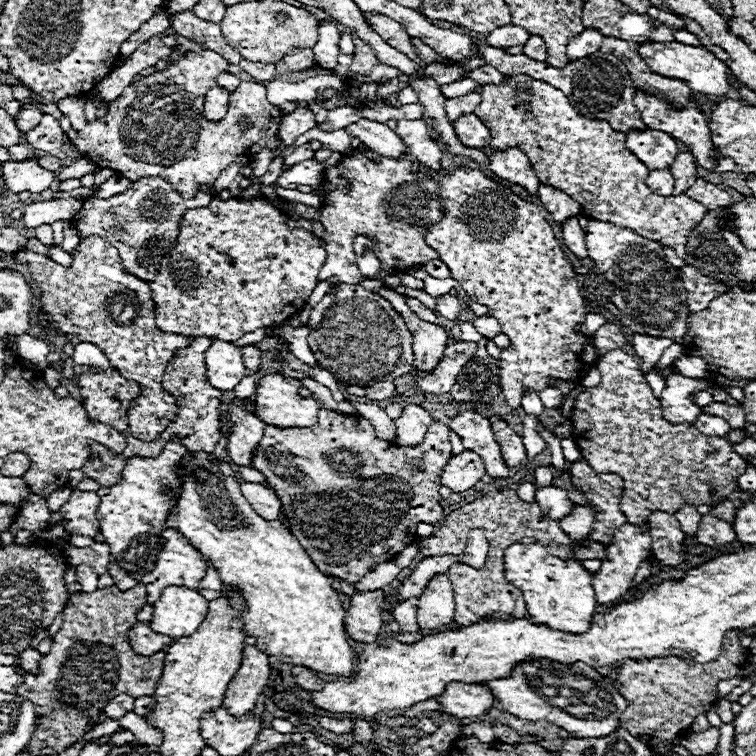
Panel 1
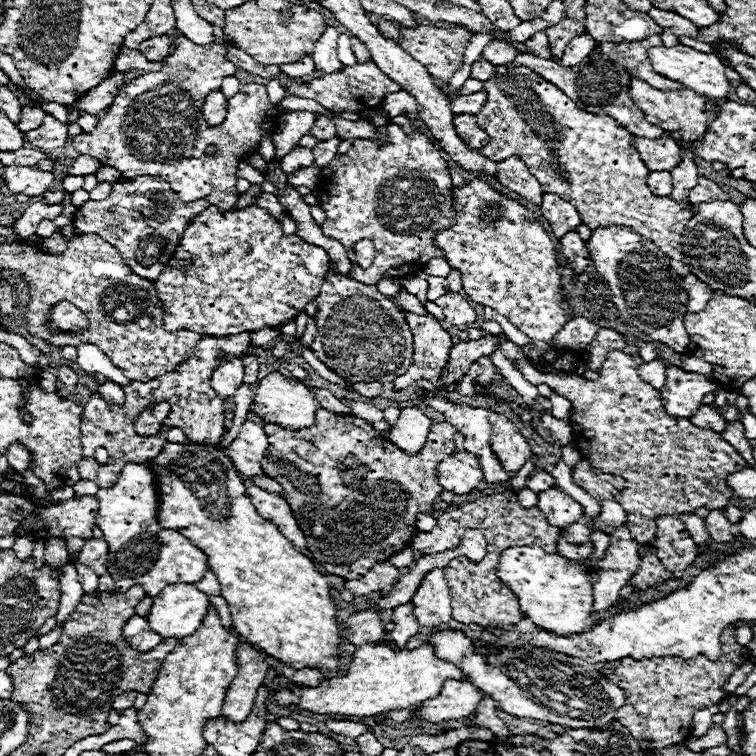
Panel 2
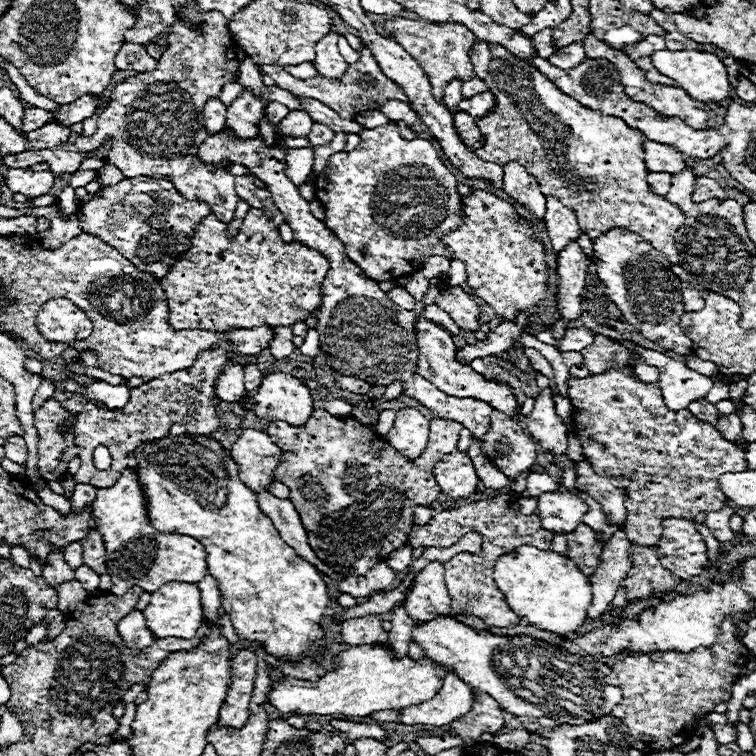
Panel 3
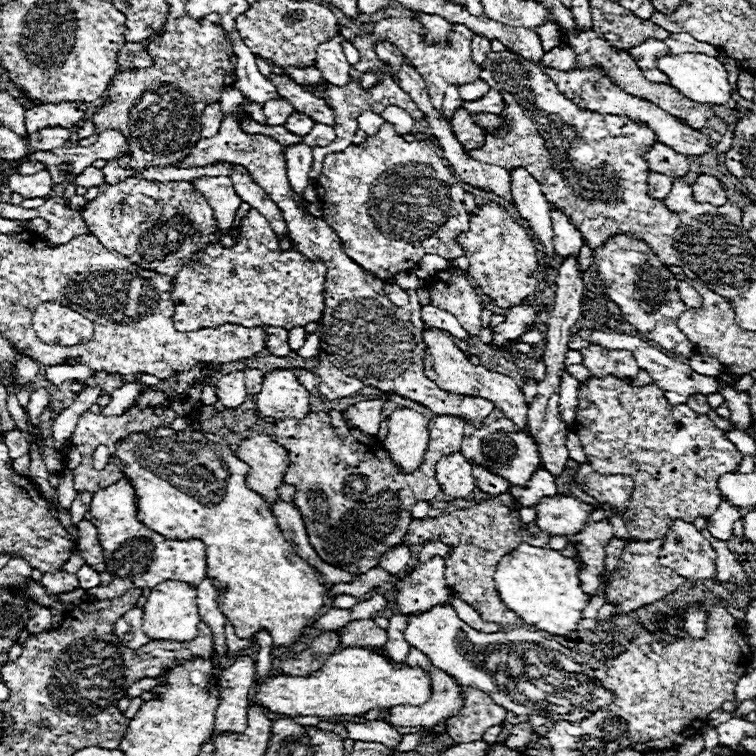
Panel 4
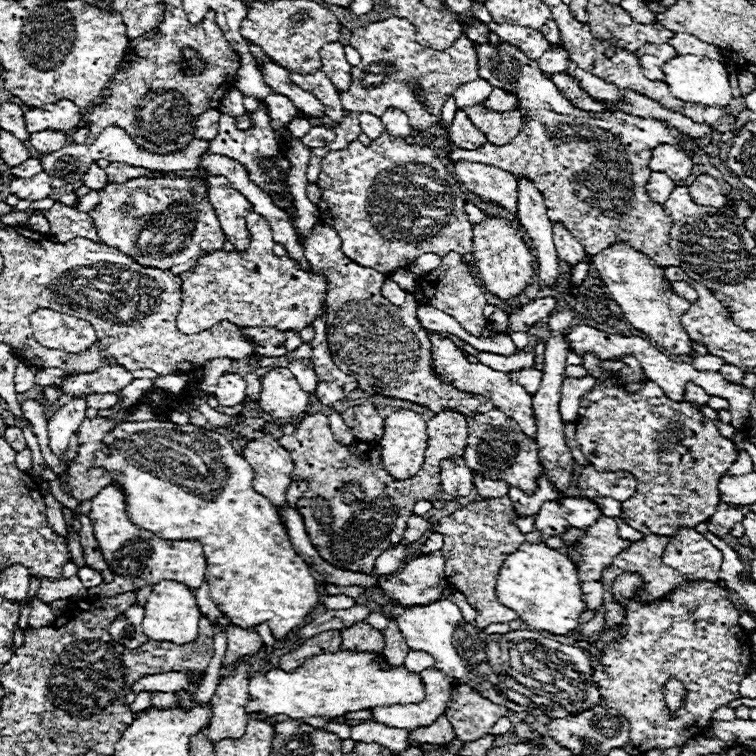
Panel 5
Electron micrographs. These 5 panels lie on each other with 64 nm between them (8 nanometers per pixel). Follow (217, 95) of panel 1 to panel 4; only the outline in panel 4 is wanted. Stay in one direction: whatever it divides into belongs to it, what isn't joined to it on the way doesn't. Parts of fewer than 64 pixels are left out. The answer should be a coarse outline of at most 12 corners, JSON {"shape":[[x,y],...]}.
{"shape":[[218,102],[204,108],[202,136],[214,136],[220,130],[224,112]]}

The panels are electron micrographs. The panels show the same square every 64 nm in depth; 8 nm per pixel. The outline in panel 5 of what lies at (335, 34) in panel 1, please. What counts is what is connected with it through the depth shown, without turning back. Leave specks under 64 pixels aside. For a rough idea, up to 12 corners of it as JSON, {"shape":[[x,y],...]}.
{"shape":[[340,40],[322,46],[320,70],[348,90],[350,68]]}

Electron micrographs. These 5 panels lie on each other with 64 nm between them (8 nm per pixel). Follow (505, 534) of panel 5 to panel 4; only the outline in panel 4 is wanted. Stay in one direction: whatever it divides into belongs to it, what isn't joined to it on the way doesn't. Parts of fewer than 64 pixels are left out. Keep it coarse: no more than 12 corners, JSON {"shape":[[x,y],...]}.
{"shape":[[510,494],[446,514],[450,592],[484,622],[516,624],[494,588],[496,564],[522,542]]}

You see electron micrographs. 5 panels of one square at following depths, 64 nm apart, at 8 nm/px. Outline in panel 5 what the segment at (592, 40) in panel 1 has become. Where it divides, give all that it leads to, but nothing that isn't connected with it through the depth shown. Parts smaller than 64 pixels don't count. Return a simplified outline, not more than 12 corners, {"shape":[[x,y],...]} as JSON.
{"shape":[[550,48],[538,60],[542,72],[566,72],[570,52]]}

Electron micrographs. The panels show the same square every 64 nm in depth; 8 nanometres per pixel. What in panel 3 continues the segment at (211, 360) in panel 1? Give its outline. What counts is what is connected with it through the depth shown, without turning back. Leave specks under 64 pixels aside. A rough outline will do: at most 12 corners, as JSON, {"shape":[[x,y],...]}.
{"shape":[[226,366],[216,378],[216,394],[224,402],[242,396],[244,368]]}

